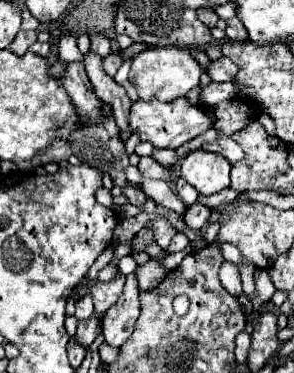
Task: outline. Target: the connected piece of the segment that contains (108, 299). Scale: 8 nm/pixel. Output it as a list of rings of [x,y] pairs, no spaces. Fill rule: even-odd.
[[[120,270],[116,272],[116,276],[114,276],[112,282],[94,284],[94,286],[90,288],[90,294],[92,294],[92,298],[94,298],[94,308],[96,308],[96,312],[104,314],[104,312],[120,298],[124,284],[125,281],[122,281],[122,273]]]

